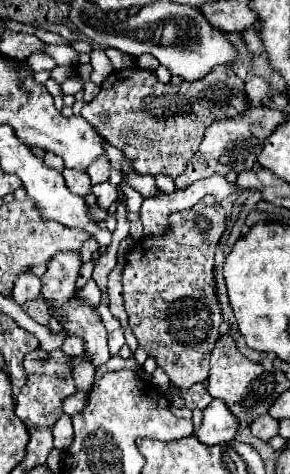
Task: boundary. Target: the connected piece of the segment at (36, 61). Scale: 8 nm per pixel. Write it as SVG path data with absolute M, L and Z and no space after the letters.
M45 53L30 55L27 58L27 63L29 63L33 73L37 73L37 71L51 71L55 67L55 61L49 55L45 55Z

